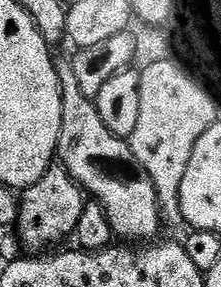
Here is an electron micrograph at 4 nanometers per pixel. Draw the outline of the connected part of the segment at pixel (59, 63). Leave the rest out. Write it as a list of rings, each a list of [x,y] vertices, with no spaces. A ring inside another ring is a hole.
[[[56,57],[55,69],[61,86],[61,138],[57,153],[62,164],[90,199],[95,200],[109,218],[109,226],[123,242],[151,242],[161,225],[161,213],[153,178],[137,162],[130,143],[113,134],[101,114],[97,114],[94,99],[77,86],[77,74],[68,57]]]

